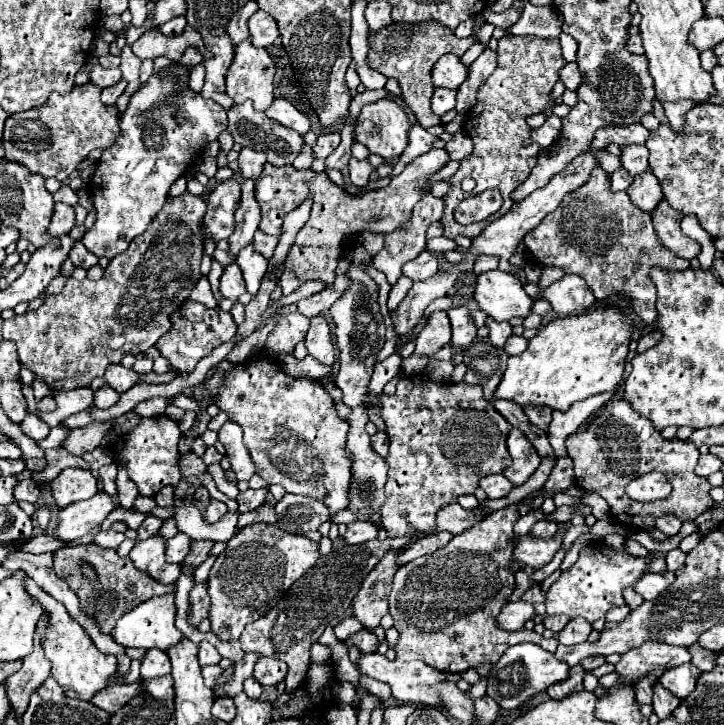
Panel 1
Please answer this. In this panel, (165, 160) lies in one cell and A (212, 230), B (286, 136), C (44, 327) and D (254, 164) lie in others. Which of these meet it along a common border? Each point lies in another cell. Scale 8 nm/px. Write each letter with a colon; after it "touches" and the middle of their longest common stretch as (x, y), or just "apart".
A: apart
B: touches (227, 119)
C: touches (141, 232)
D: apart

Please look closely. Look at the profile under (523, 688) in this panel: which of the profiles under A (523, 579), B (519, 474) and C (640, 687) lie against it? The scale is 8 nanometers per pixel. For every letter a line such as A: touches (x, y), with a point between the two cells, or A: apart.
A: apart
B: apart
C: apart

